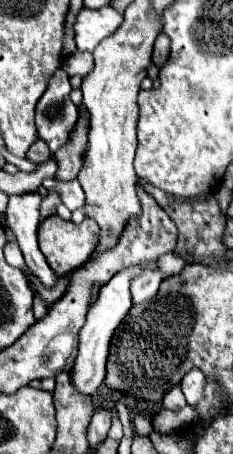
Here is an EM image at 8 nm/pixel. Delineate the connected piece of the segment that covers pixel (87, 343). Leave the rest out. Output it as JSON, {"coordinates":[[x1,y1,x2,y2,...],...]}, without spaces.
{"coordinates":[[157,261,141,263,141,265,135,265,135,267,123,269,107,285,103,285,103,289,99,291,97,301,91,305,91,309,87,313,87,323,79,331,79,355,77,355,73,371,71,371,73,385,75,385,77,391,81,391,85,395,95,395,97,387,103,383,105,373,107,373,105,365,107,365,109,345,111,345,113,333,117,331,117,325,121,325,121,319,125,319,125,315,129,313,129,309,133,305,133,301,131,301,131,283,133,283,133,277,137,277,143,271,149,271,149,269,157,271,159,269]]}

